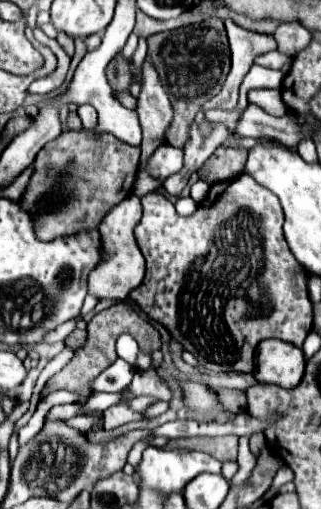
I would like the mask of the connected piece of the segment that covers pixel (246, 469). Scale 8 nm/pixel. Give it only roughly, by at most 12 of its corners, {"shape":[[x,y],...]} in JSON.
{"shape":[[240,437],[238,465],[232,485],[246,483],[256,465],[256,457],[248,449],[248,437]]}

